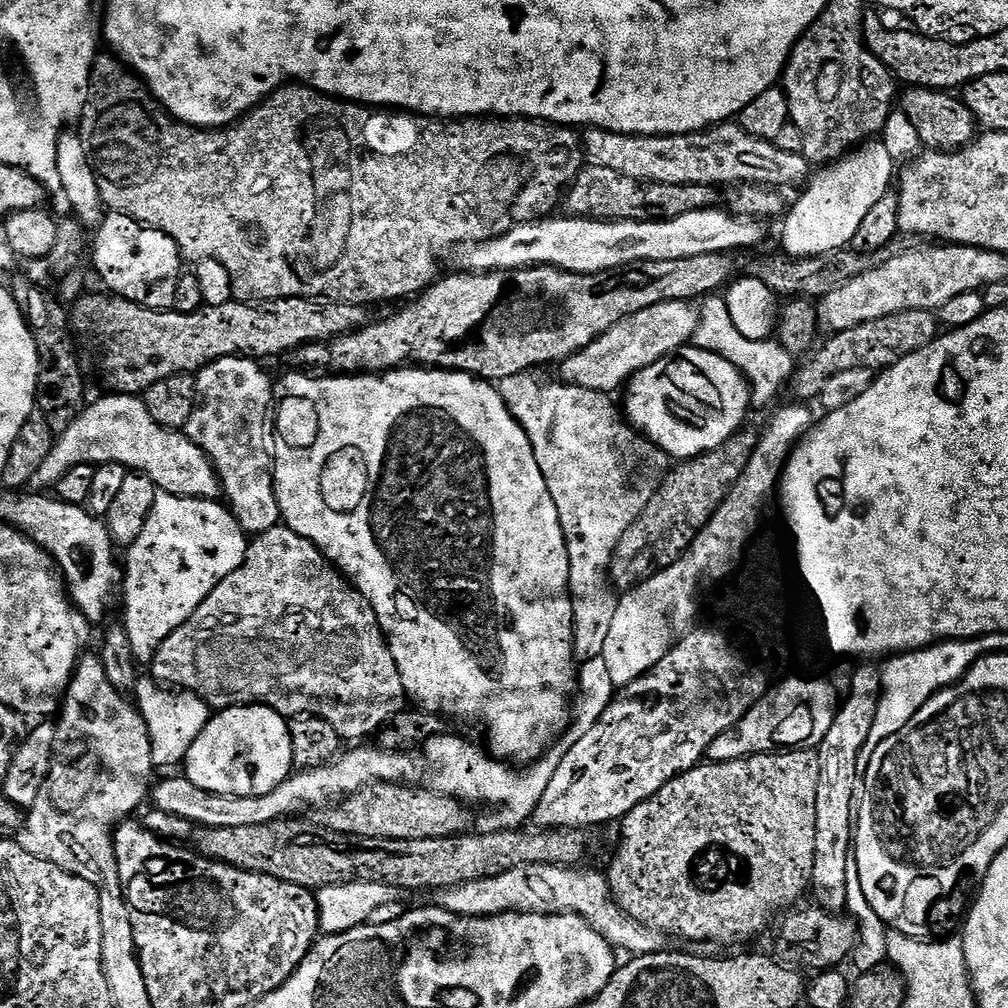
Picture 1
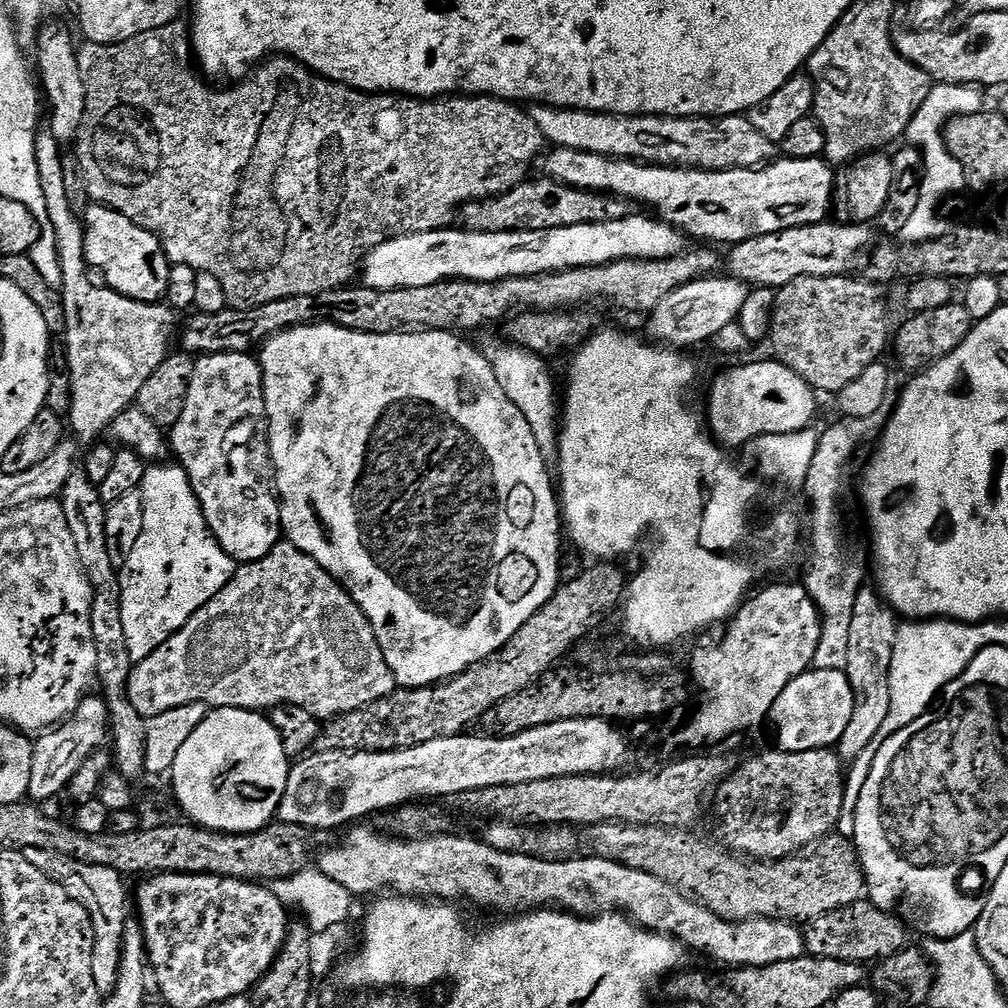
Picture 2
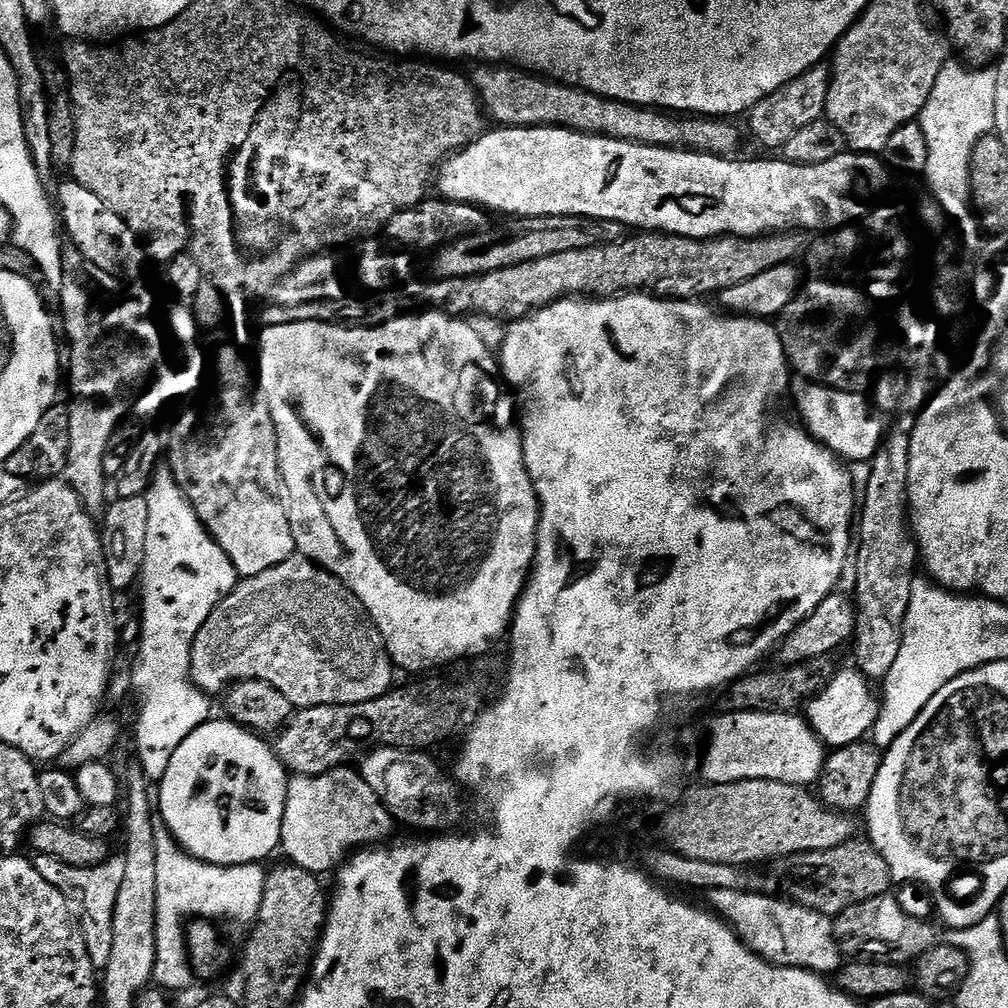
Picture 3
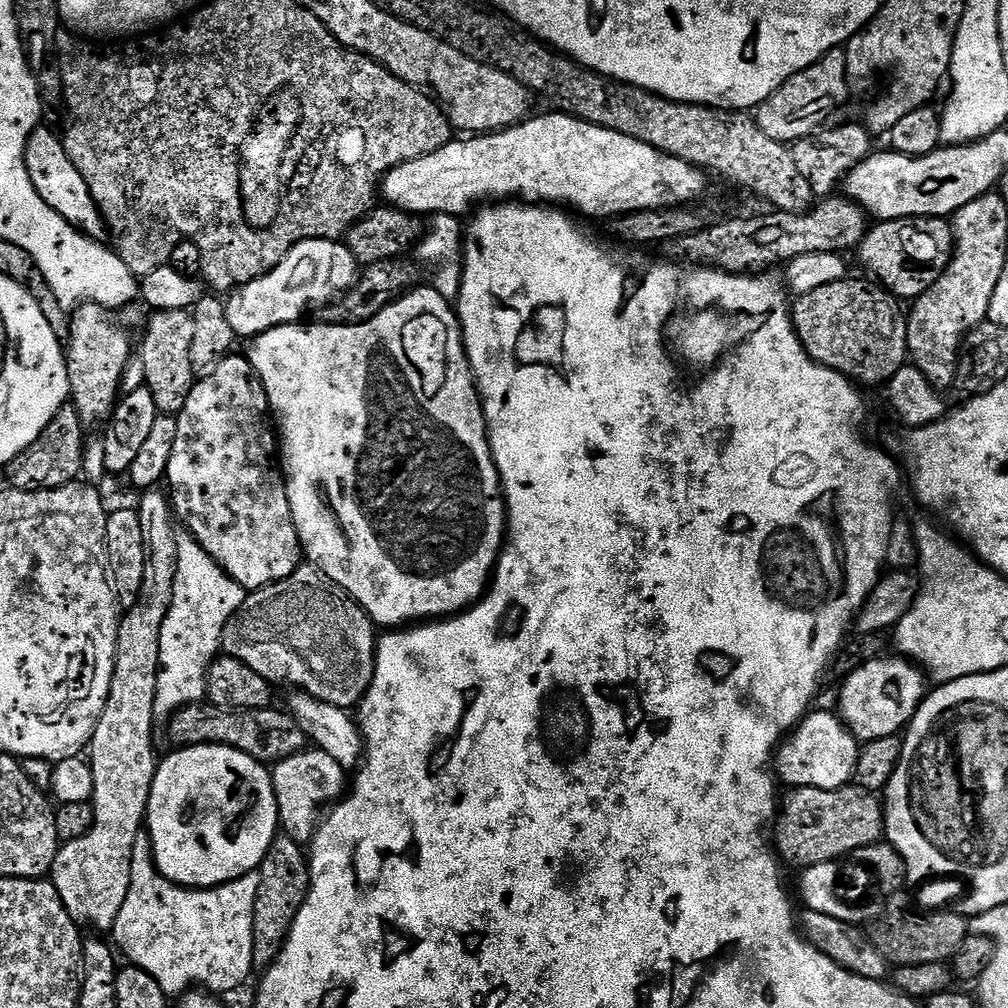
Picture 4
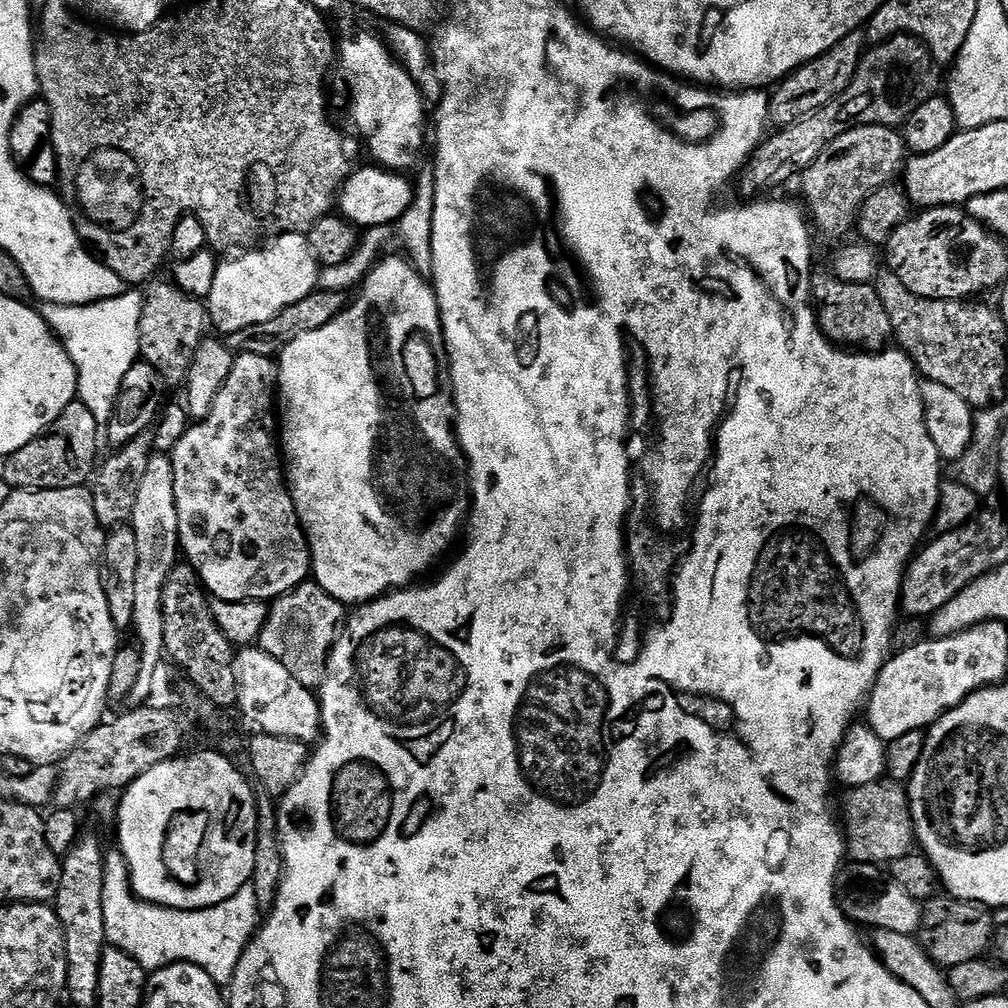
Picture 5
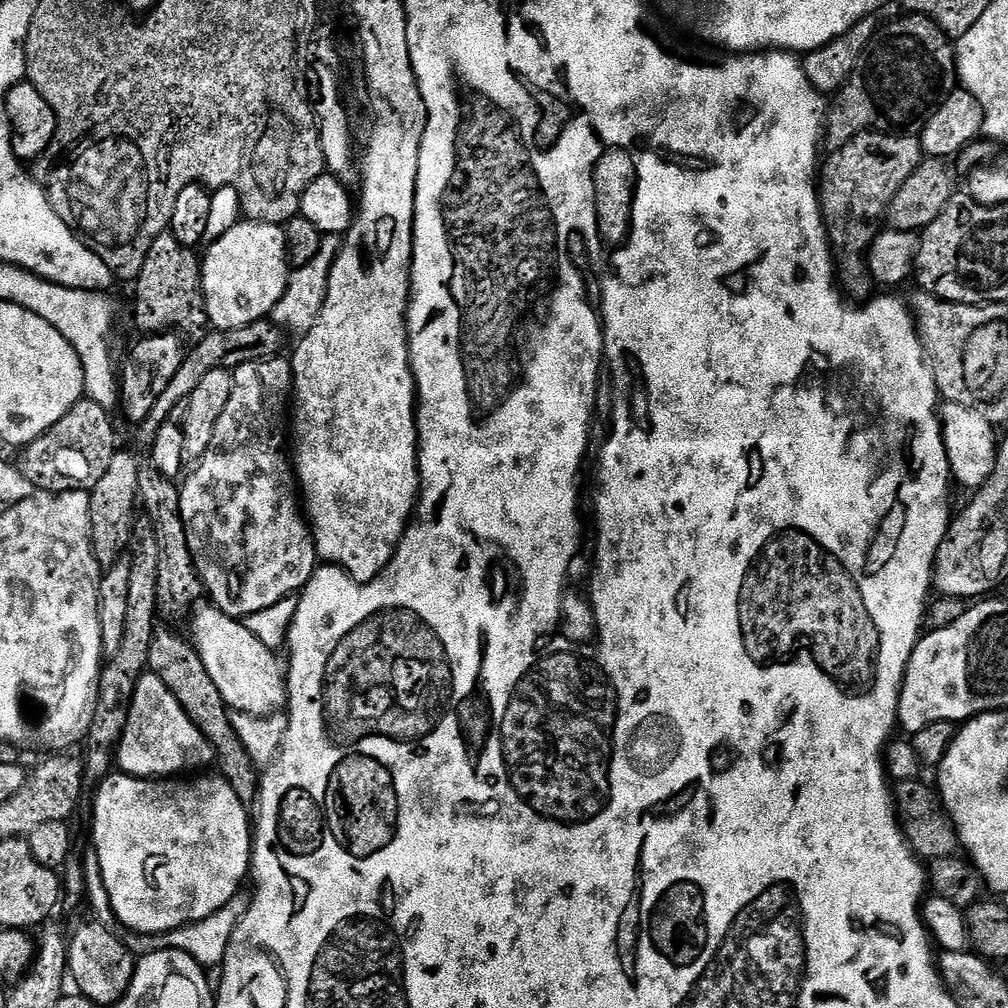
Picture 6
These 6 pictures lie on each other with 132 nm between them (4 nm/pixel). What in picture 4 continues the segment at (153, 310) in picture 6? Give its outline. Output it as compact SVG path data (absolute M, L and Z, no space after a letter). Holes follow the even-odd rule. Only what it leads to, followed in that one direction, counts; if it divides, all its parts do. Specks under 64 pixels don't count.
M153 311L144 332L144 341L138 344L138 360L144 371L143 383L154 394L157 413L176 416L186 406L194 383L194 369L190 362L190 341L194 339L194 318L191 311Z

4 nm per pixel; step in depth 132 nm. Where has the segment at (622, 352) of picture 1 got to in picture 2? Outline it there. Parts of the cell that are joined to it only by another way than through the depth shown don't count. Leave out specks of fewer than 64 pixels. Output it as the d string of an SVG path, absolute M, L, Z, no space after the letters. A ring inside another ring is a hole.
M701 278L674 290L667 298L662 298L658 306L647 317L647 335L653 341L677 350L692 350L695 344L715 341L716 336L726 326L737 323L740 311L747 304L749 285L741 280L723 278Z

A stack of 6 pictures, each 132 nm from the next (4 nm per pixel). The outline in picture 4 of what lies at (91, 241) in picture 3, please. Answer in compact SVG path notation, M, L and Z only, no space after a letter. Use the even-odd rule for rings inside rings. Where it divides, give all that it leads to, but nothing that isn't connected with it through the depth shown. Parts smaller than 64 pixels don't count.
M47 126L35 128L28 139L24 161L26 170L30 174L30 182L34 182L34 190L38 190L42 202L46 202L50 210L57 212L66 223L74 226L84 235L91 236L93 240L105 239L104 215L94 202L86 186L86 180L82 178L82 174L78 174L78 166L70 162L64 149L63 139L57 133L55 136Z

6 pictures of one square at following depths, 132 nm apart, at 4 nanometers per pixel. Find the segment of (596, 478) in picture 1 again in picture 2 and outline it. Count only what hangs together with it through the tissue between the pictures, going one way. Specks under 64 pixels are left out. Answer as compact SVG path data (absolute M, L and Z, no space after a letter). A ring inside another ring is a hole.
M486 338L479 343L479 349L495 370L498 384L502 386L511 401L522 410L526 422L530 422L530 430L534 430L534 442L538 442L538 450L545 461L552 462L558 456L558 388L550 374L545 360L539 353L528 352L502 338Z

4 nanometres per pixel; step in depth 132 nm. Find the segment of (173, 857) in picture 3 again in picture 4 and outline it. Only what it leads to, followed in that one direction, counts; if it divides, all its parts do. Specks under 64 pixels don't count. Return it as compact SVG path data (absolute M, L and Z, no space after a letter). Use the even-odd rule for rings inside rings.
M140 831L138 838L134 842L134 851L132 853L131 862L131 884L126 896L126 901L118 913L118 918L110 931L115 947L128 958L126 959L131 965L136 965L146 973L150 974L160 985L163 992L170 998L178 998L184 995L194 987L205 990L206 992L221 996L229 992L229 990L240 986L240 984L251 979L251 972L254 972L255 964L253 962L253 918L254 918L254 901L258 894L258 885L261 881L260 874L248 872L242 878L231 880L229 883L220 884L218 887L208 889L184 888L180 884L170 882L166 877L161 875L155 865L155 860L152 858L152 844L149 841L147 831Z

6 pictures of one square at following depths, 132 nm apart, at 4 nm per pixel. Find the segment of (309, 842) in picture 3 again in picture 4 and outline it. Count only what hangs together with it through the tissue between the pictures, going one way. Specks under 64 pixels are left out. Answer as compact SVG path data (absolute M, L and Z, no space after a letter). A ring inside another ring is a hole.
M315 746L305 747L303 752L294 754L285 760L278 760L271 765L272 785L274 786L274 794L278 802L278 814L280 815L280 828L283 835L294 838L301 846L307 845L312 837L316 835L318 827L318 816L316 820L316 811L323 806L324 800L327 802L336 802L345 795L346 780L344 784L344 776L346 769L338 762L334 762L334 758L330 758L330 754L326 754L321 748Z

